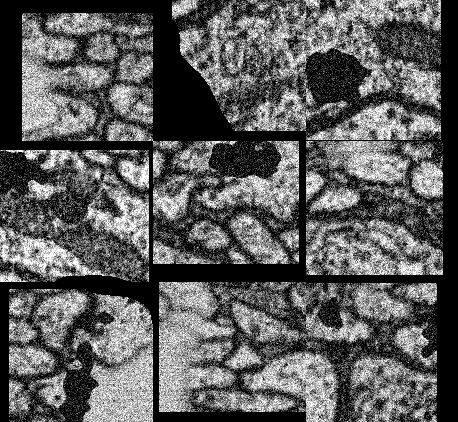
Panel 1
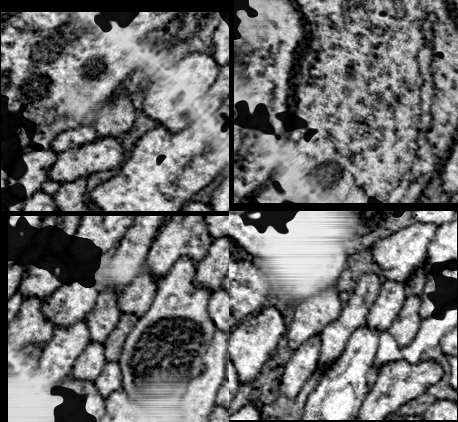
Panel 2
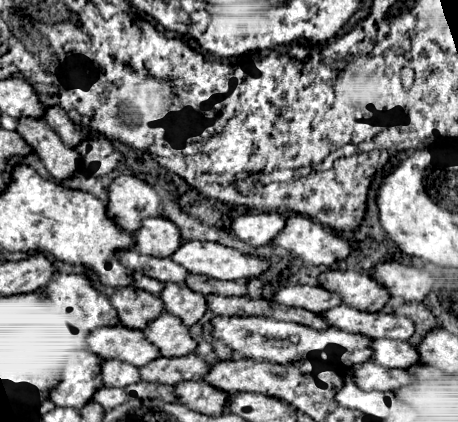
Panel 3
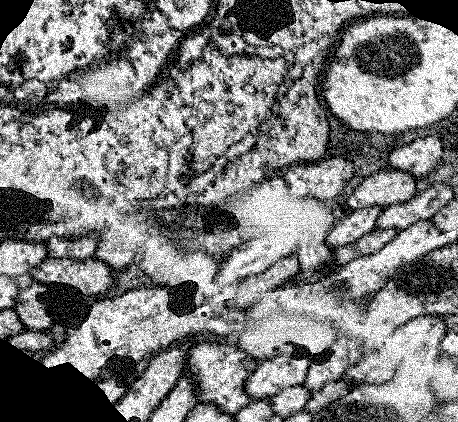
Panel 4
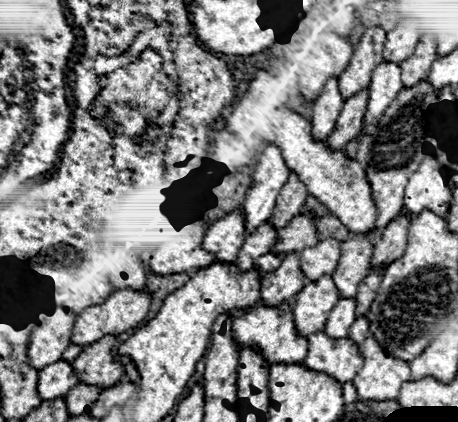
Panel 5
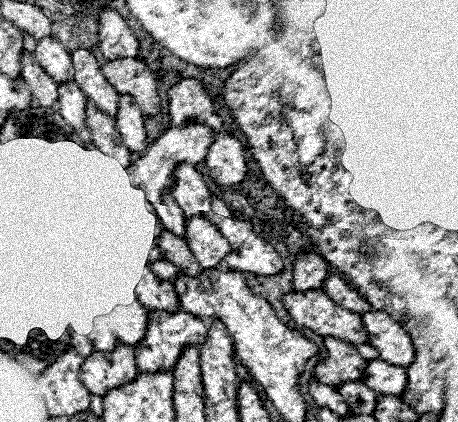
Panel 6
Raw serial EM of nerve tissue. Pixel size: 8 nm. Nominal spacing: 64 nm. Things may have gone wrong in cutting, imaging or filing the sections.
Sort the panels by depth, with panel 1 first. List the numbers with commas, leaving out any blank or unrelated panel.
1, 2, 3, 4, 5, 6

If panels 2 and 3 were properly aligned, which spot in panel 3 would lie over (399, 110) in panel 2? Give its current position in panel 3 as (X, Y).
(284, 151)

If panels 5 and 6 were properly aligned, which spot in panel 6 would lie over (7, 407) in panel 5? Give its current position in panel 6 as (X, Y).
(442, 406)

